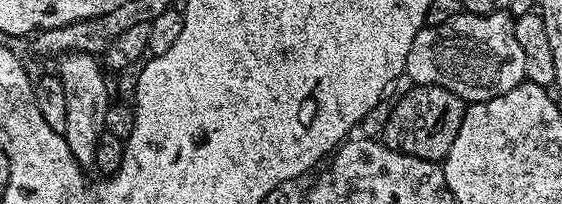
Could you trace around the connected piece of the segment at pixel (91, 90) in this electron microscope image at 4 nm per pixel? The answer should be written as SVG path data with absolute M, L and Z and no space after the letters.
M72 51L65 53L61 60L56 77L65 89L66 128L64 139L70 147L70 152L81 166L90 166L94 160L94 151L98 140L106 132L106 112L112 103L112 96L102 76L104 75L101 63L93 54Z

